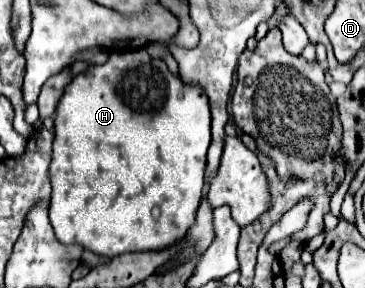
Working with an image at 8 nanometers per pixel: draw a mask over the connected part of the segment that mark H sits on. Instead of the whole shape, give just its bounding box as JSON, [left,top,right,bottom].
[50,48,211,256]

